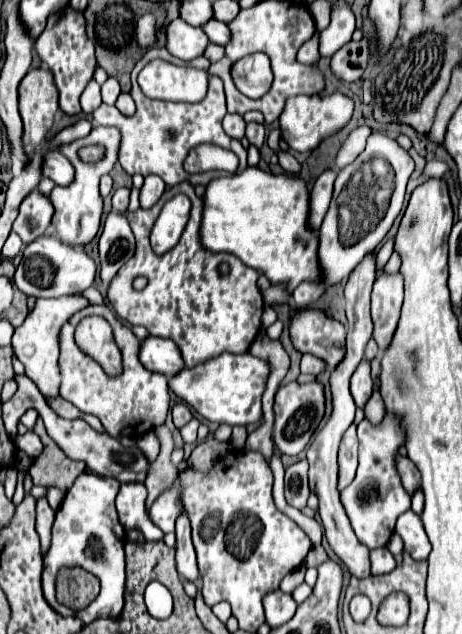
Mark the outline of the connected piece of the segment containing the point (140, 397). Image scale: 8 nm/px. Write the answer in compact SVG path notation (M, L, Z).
M89 304L87 308L75 312L65 326L59 332L59 372L61 372L61 386L59 386L59 396L73 402L81 412L85 414L93 414L101 420L103 428L115 436L129 436L133 440L141 438L143 434L147 434L151 428L161 426L167 418L167 412L170 407L169 388L167 388L167 378L159 372L151 372L145 370L143 364L139 364L137 352L139 352L139 340L133 336L133 332L115 316L105 316L113 328L115 334L115 342L123 354L123 368L135 368L135 396L123 396L125 394L125 372L119 376L107 376L101 368L99 362L95 362L91 356L87 356L85 352L79 350L79 346L75 344L73 332L75 326L79 324L81 318L89 316L89 314L113 314L113 310L109 306L95 306Z

